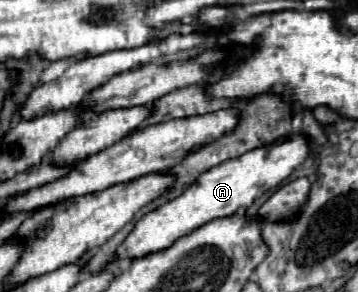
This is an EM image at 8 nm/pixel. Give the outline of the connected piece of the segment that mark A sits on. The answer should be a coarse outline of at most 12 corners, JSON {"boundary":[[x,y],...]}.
{"boundary":[[303,138],[203,172],[151,210],[117,260],[167,250],[249,208],[309,156]]}

